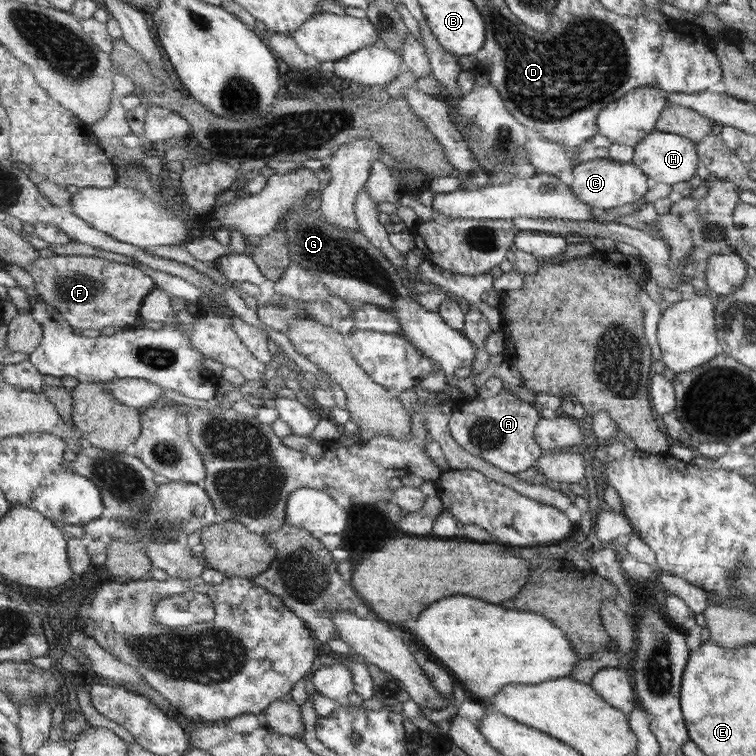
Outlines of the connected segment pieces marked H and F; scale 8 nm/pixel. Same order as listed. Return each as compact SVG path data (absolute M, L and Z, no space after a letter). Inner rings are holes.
M659 130L651 132L635 147L635 156L632 162L652 179L652 183L664 182L669 185L691 180L693 174L698 174L701 166L697 144L682 135Z
M56 255L39 257L24 270L34 280L42 299L54 306L76 330L136 328L143 301L155 290L154 279L131 264L114 262L99 256Z

